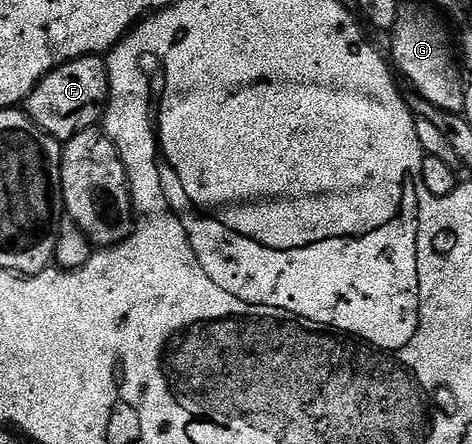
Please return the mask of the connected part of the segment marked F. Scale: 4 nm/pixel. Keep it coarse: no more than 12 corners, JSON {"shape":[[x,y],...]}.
{"shape":[[105,57],[45,74],[24,112],[65,144],[105,119]]}

